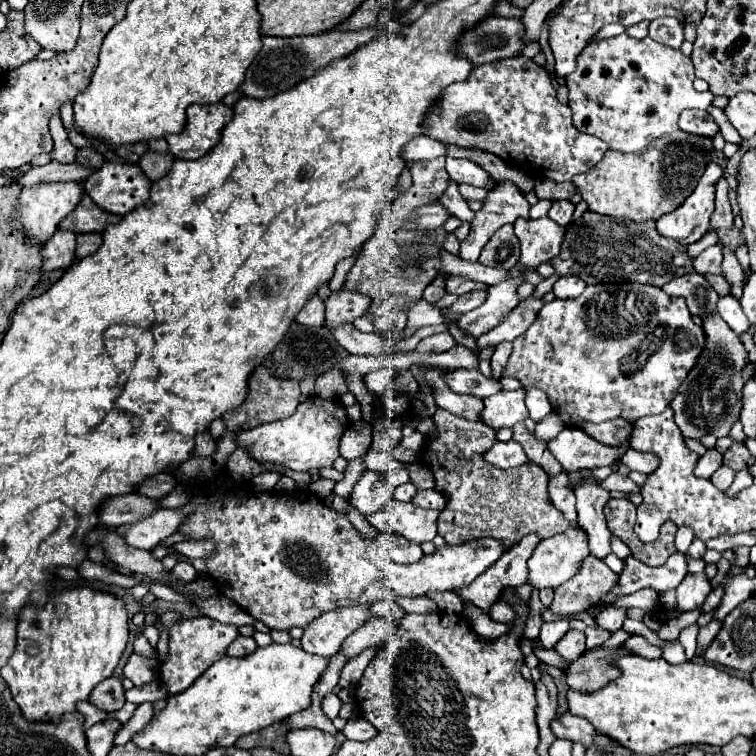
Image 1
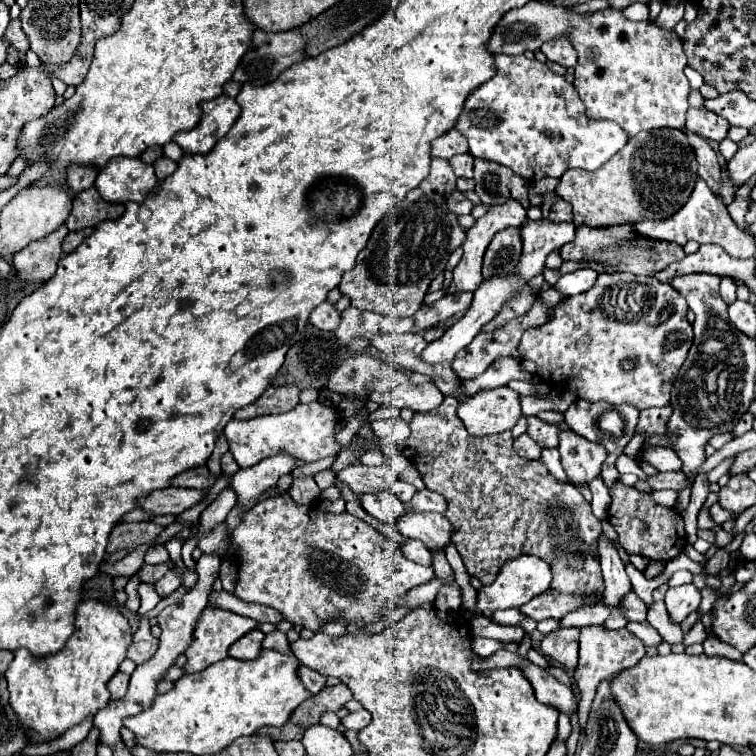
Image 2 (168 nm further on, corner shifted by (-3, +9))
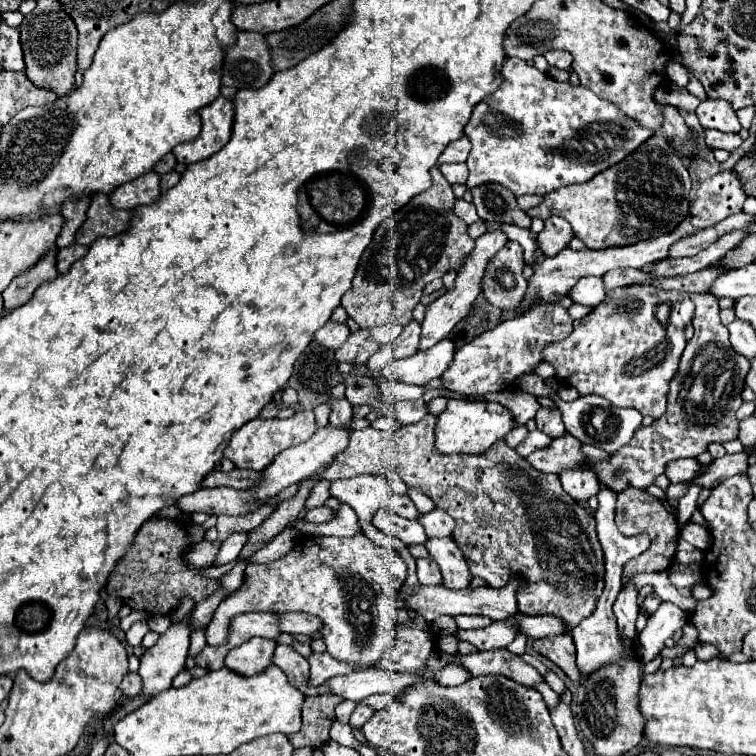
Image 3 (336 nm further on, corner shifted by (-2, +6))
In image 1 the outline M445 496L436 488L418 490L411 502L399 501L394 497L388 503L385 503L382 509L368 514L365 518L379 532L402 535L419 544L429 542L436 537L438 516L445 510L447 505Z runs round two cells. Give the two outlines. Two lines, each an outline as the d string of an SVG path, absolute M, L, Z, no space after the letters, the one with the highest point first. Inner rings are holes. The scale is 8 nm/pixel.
M436 488L423 489L422 491L418 490L411 503L424 510L437 509L444 511L447 505L445 496L445 494L441 494Z
M396 500L384 504L382 509L365 517L379 532L402 535L415 543L432 541L437 534L437 521L441 510L424 510L411 502Z

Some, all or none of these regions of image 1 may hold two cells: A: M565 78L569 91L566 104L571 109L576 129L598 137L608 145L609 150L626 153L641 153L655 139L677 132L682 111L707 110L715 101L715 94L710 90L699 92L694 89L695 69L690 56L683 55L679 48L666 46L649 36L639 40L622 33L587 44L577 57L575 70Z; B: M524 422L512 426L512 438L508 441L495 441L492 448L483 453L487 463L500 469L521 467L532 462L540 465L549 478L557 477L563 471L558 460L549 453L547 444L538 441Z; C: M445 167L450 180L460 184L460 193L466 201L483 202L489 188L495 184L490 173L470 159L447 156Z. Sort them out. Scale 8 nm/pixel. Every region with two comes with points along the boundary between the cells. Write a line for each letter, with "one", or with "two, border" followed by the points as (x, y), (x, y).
A: one
B: two, border (510, 438), (520, 445), (529, 461)
C: two, border (460, 184), (466, 183), (488, 188)

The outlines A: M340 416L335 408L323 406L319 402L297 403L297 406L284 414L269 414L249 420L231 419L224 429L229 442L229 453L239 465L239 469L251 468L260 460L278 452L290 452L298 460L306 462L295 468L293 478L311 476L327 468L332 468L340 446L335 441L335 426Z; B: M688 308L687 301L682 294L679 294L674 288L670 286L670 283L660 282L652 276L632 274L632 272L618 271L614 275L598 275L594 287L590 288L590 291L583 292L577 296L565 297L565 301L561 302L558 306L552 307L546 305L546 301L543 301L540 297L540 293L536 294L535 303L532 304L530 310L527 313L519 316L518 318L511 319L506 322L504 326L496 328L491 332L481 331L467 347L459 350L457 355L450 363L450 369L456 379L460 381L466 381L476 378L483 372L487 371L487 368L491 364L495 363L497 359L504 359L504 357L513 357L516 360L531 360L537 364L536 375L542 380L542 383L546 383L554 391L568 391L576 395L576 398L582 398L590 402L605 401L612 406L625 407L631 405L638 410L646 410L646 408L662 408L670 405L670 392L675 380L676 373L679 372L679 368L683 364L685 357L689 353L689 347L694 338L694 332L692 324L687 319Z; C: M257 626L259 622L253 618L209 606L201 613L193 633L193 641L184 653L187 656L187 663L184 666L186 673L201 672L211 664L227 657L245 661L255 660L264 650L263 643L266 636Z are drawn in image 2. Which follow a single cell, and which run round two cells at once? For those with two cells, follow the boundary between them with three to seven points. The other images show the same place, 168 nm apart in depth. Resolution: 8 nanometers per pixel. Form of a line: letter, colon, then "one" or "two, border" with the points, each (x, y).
A: two, border (335, 456), (330, 455), (306, 463)
B: two, border (554, 307), (553, 315), (546, 323), (530, 327), (521, 335), (517, 351), (523, 359)
C: two, border (257, 628), (237, 639), (228, 648), (228, 656)

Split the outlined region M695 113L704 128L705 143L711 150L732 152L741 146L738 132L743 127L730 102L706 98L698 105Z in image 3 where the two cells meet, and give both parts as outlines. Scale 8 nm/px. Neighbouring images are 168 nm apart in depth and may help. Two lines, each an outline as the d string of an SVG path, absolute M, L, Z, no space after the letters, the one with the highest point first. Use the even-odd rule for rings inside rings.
M706 98L698 105L695 113L703 128L731 133L738 133L743 129L736 110L724 99Z
M704 128L704 138L706 145L713 149L723 149L732 152L741 146L739 133L722 132L715 129Z

